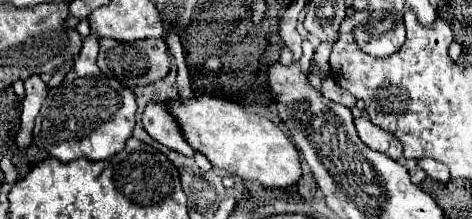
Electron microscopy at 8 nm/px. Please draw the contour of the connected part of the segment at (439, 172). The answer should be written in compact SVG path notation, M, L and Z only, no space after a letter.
M422 158L422 160L418 160L418 166L420 166L428 176L432 176L432 178L438 180L438 182L448 182L448 180L450 180L450 172L448 172L448 168L446 168L444 164L440 164L438 160Z

